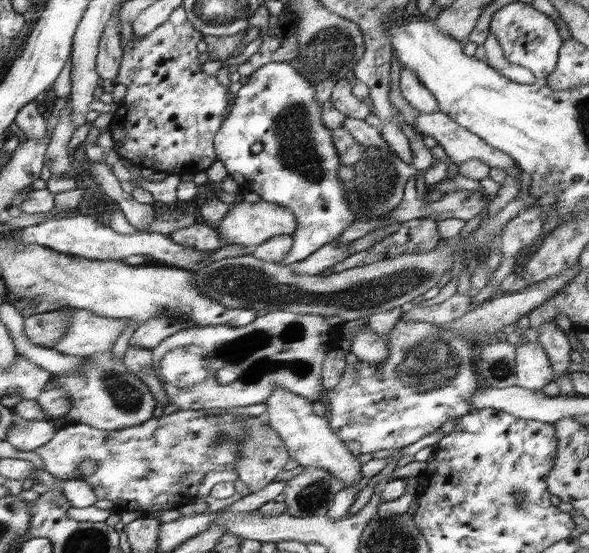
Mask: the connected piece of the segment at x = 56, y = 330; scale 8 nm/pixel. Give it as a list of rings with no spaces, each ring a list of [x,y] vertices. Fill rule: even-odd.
[[[51,310],[24,318],[23,331],[27,339],[42,347],[51,347],[67,332],[71,311]]]

